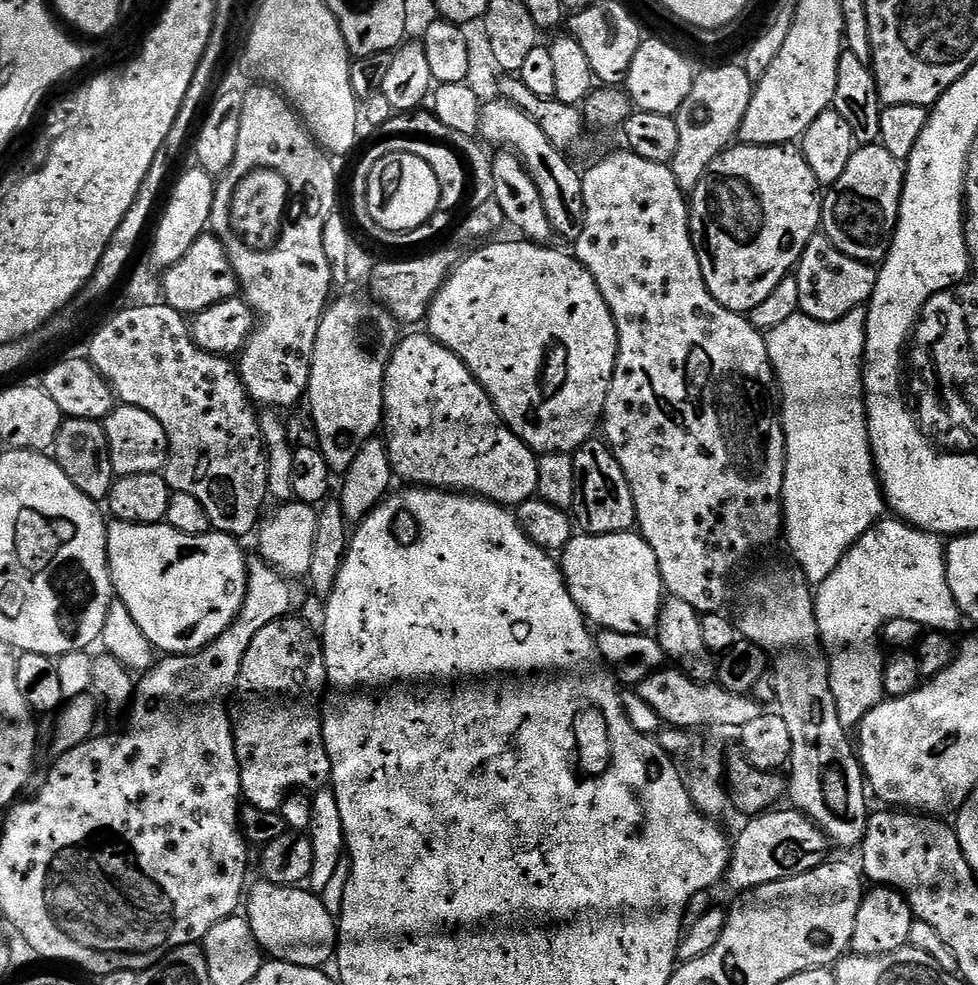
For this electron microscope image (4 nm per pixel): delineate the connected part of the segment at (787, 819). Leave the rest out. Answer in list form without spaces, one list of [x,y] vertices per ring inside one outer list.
[[[769,810],[763,814],[756,814],[752,820],[740,832],[740,837],[735,837],[732,844],[732,860],[728,864],[726,873],[726,884],[729,884],[736,892],[751,893],[757,888],[775,886],[781,880],[790,880],[793,876],[805,876],[812,872],[820,864],[825,863],[824,856],[830,849],[830,841],[817,824],[812,823],[803,812],[791,810],[792,812],[780,812],[781,810]]]

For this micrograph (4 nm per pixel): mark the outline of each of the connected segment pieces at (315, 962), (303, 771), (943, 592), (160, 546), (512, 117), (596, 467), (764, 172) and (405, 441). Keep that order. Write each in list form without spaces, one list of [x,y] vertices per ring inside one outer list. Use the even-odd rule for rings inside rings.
[[[261,879],[260,884],[251,885],[246,896],[246,919],[248,925],[252,927],[254,938],[261,946],[261,949],[271,959],[285,960],[291,964],[297,964],[303,968],[323,969],[324,963],[333,959],[338,943],[338,920],[326,910],[323,899],[319,895],[313,894],[307,887],[297,886],[286,888],[271,884],[266,879]]]
[[[295,615],[262,626],[252,639],[250,650],[242,658],[240,677],[236,679],[235,699],[240,699],[240,717],[234,720],[236,757],[240,767],[240,791],[251,807],[280,812],[284,800],[297,790],[319,790],[329,783],[332,763],[324,745],[322,701],[326,696],[328,671],[321,637]]]
[[[899,518],[888,519],[881,519],[870,530],[866,530],[862,539],[848,550],[836,569],[814,592],[820,642],[824,646],[824,655],[828,657],[830,690],[838,706],[838,722],[842,722],[845,730],[859,729],[861,722],[874,710],[874,706],[885,699],[886,656],[885,653],[880,653],[885,624],[899,616],[915,617],[920,604],[928,604],[928,612],[932,616],[961,615],[958,602],[950,590],[946,548],[941,537],[915,530]]]
[[[113,519],[108,524],[108,565],[112,575],[112,585],[116,587],[116,600],[130,610],[130,615],[134,617],[134,622],[138,622],[138,630],[146,634],[146,638],[152,643],[153,649],[161,653],[173,656],[186,656],[189,652],[200,652],[210,642],[214,642],[229,626],[236,620],[236,615],[242,610],[247,592],[247,568],[249,557],[244,556],[244,548],[239,539],[228,536],[224,532],[211,531],[205,536],[187,536],[178,530],[174,530],[166,522],[159,524],[131,524],[125,520]]]
[[[495,98],[483,105],[480,110],[479,135],[489,145],[497,144],[500,150],[512,149],[524,163],[524,171],[530,174],[538,194],[542,194],[542,206],[546,206],[546,218],[550,218],[553,233],[568,242],[575,242],[584,229],[584,195],[582,194],[582,176],[567,160],[565,153],[556,148],[546,138],[540,123],[530,114],[526,114],[516,104],[503,98]]]
[[[590,439],[576,450],[572,460],[572,473],[574,474],[574,502],[570,512],[574,517],[575,527],[583,535],[618,534],[619,532],[631,532],[636,528],[636,507],[634,506],[634,494],[630,490],[630,482],[626,482],[626,474],[618,458],[603,439]]]
[[[737,143],[726,149],[718,158],[714,158],[714,162],[710,162],[708,173],[702,178],[699,186],[691,189],[690,192],[690,227],[698,262],[702,266],[702,278],[719,307],[731,312],[751,314],[758,306],[762,306],[762,302],[766,302],[766,298],[770,298],[770,294],[774,294],[774,290],[778,290],[780,284],[789,279],[790,273],[799,265],[801,256],[809,251],[808,243],[811,242],[812,235],[821,231],[822,199],[820,200],[820,192],[822,192],[822,186],[814,178],[814,170],[810,170],[803,152],[796,146]]]
[[[427,334],[421,336],[405,335],[396,345],[392,352],[392,357],[388,363],[388,369],[384,375],[384,419],[382,421],[382,439],[384,445],[388,447],[392,471],[397,477],[405,480],[405,485],[419,486],[424,490],[451,490],[457,494],[471,494],[486,500],[491,500],[493,504],[503,504],[505,506],[516,506],[512,504],[527,505],[539,493],[540,490],[540,466],[541,461],[537,453],[528,448],[509,428],[504,425],[496,408],[492,405],[491,398],[486,394],[483,386],[477,382],[462,361],[452,353],[446,346],[442,346],[438,341],[432,339]]]

